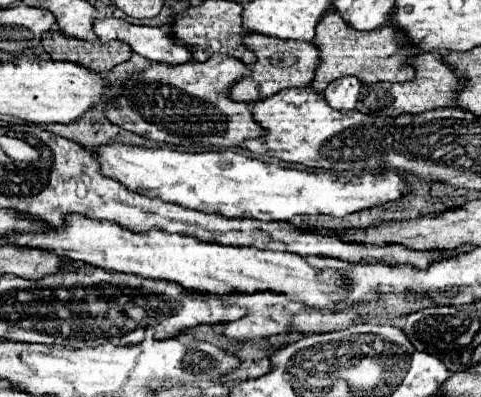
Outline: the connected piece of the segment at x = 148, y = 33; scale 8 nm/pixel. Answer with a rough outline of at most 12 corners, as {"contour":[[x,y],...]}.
{"contour":[[95,21],[101,43],[119,39],[155,63],[179,65],[191,49],[161,27]]}

